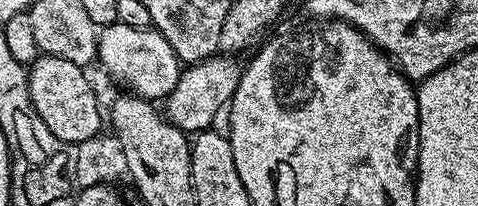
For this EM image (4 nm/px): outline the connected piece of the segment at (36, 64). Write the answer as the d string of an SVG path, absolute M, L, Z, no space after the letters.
M40 55L29 65L27 82L29 84L29 98L33 102L33 110L41 114L41 122L49 126L49 130L66 144L76 146L98 136L99 100L87 81L87 76L80 65L65 62L65 58Z

